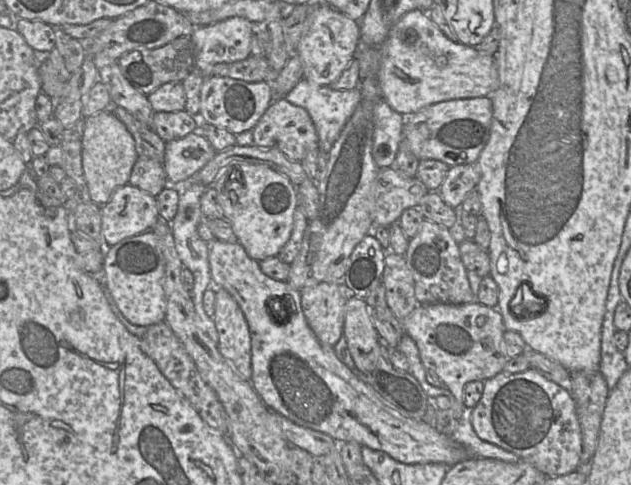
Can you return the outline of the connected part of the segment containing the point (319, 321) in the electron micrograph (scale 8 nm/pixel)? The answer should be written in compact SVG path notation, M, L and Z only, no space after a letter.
M342 282L319 283L301 291L301 307L318 341L334 347L343 335L345 306L350 296Z

